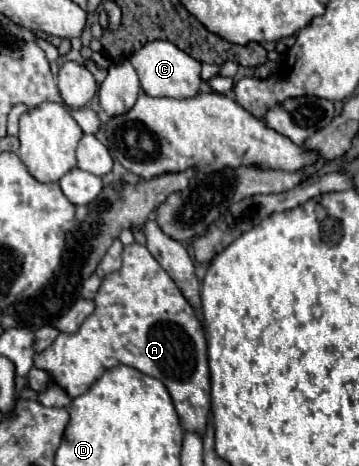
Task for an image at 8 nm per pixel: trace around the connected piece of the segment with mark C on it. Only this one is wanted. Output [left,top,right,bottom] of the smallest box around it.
[128,40,200,98]

